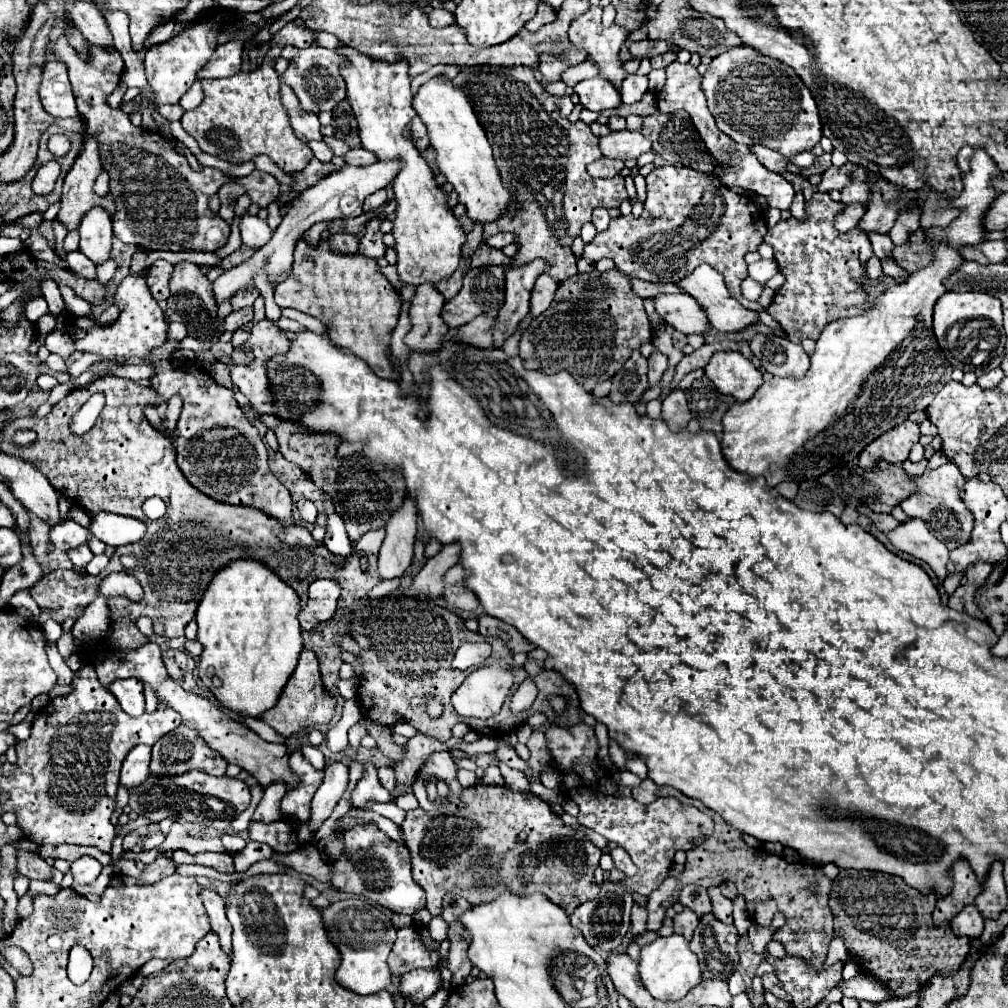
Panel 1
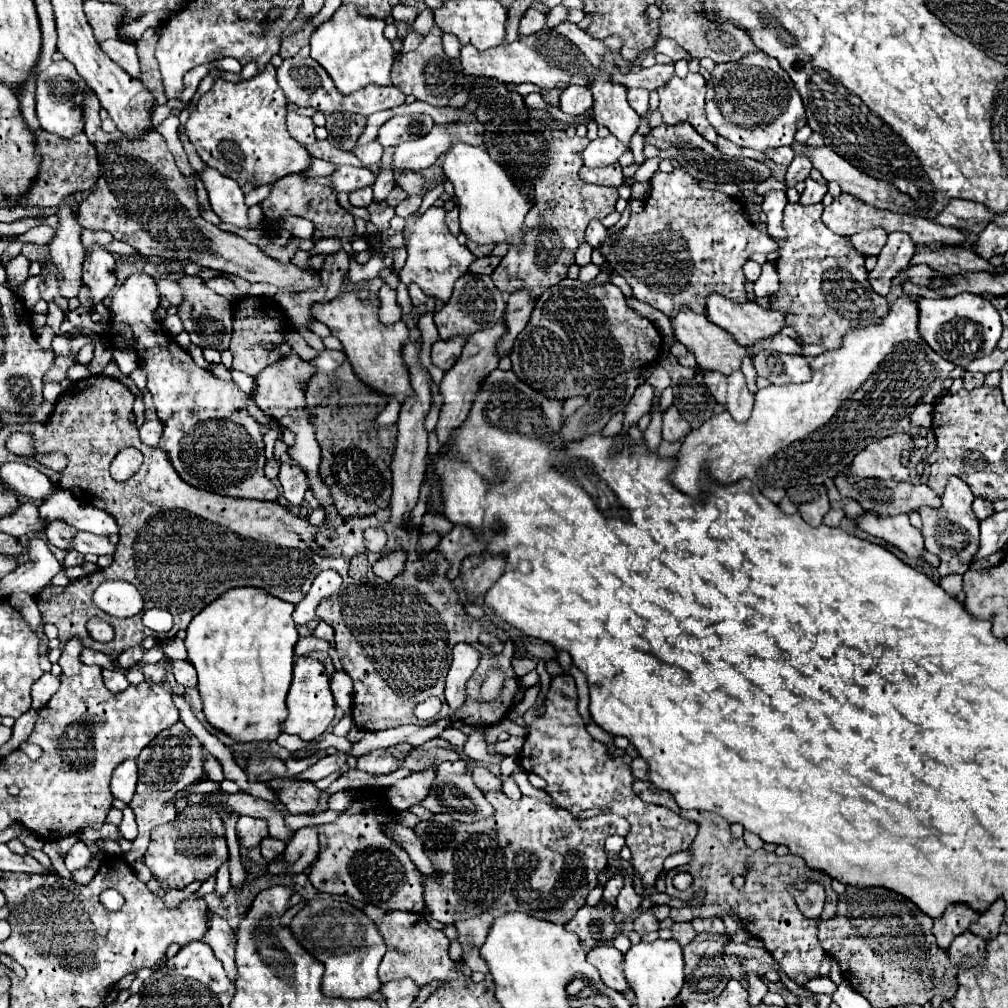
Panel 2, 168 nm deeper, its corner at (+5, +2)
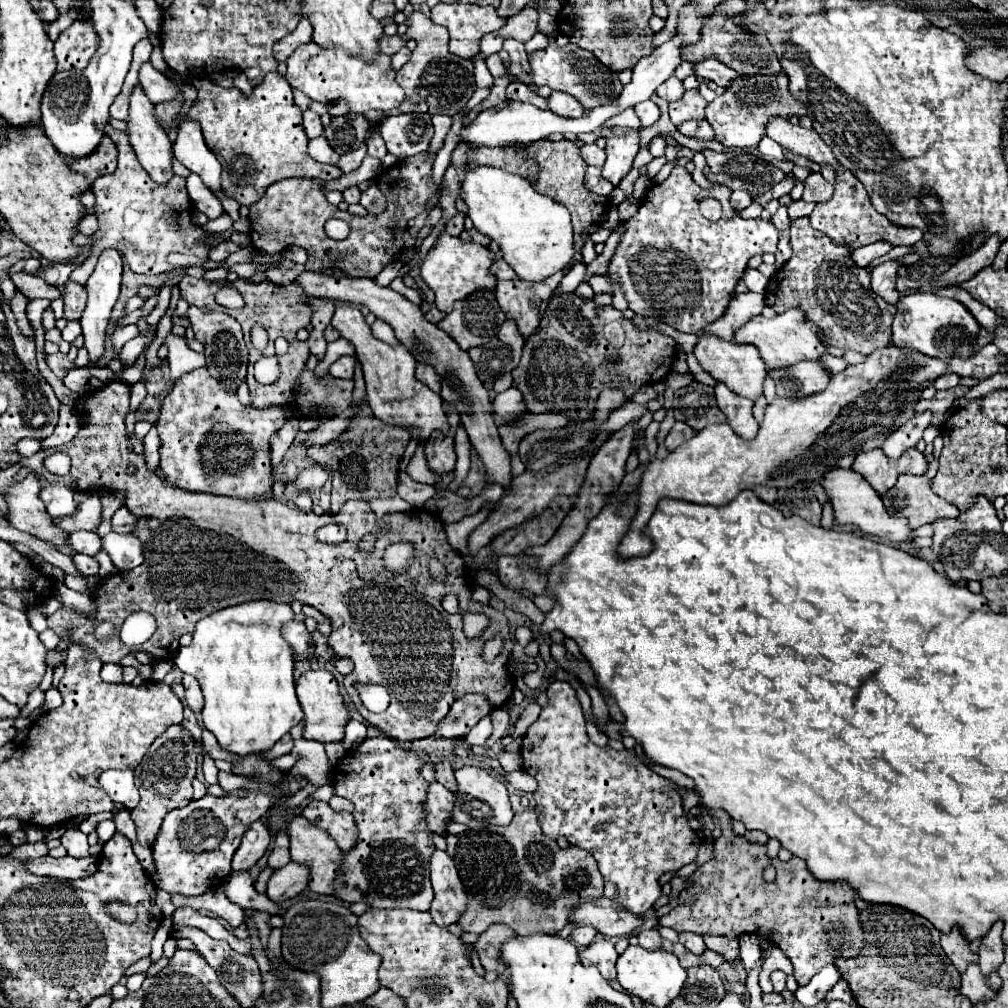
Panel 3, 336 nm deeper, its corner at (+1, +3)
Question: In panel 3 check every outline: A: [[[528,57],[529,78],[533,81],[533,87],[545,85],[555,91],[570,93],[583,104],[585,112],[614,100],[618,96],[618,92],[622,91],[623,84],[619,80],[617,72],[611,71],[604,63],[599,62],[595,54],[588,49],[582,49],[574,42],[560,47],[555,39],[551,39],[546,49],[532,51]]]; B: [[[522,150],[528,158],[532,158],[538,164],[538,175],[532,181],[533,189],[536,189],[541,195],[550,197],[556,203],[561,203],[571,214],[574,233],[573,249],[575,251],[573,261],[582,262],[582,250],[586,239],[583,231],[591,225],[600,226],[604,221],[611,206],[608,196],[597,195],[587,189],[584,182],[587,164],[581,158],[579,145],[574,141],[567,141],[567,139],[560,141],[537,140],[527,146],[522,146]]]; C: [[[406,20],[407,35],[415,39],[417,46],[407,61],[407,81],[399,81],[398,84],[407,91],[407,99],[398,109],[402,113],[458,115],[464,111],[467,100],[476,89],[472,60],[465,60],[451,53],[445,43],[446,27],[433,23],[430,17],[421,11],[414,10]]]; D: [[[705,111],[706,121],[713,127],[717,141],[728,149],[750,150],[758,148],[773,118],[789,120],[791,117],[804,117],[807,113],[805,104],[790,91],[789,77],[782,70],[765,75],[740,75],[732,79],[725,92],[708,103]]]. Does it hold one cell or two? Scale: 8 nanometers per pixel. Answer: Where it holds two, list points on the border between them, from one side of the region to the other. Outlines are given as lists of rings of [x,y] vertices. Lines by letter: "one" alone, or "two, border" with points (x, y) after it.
A: one
B: one
C: one
D: one

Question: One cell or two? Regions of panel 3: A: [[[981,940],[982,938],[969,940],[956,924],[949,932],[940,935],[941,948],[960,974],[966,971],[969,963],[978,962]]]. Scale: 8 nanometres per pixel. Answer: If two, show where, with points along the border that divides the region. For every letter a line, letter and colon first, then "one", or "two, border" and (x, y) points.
A: one

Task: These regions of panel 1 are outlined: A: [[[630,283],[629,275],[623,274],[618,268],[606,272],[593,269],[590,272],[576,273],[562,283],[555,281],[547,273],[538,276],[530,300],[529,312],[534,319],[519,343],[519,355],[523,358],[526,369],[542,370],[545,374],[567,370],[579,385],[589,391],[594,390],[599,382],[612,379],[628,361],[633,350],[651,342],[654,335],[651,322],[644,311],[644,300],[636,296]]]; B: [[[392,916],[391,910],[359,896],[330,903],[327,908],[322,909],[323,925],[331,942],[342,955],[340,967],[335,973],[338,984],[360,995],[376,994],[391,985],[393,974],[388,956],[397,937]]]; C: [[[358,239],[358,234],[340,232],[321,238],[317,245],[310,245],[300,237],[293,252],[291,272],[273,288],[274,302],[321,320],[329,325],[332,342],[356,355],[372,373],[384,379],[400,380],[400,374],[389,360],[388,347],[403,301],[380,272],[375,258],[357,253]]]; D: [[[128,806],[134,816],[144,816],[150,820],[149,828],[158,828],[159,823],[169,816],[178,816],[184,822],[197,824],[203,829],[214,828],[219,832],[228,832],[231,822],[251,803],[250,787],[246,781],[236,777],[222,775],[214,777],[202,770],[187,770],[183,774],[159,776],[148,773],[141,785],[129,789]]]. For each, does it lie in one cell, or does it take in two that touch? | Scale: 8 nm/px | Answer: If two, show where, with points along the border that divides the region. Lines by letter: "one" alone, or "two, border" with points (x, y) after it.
A: two, border (559, 283), (553, 299), (546, 309), (533, 317)
B: one
C: two, border (329, 238), (329, 245), (336, 252), (357, 253)
D: one

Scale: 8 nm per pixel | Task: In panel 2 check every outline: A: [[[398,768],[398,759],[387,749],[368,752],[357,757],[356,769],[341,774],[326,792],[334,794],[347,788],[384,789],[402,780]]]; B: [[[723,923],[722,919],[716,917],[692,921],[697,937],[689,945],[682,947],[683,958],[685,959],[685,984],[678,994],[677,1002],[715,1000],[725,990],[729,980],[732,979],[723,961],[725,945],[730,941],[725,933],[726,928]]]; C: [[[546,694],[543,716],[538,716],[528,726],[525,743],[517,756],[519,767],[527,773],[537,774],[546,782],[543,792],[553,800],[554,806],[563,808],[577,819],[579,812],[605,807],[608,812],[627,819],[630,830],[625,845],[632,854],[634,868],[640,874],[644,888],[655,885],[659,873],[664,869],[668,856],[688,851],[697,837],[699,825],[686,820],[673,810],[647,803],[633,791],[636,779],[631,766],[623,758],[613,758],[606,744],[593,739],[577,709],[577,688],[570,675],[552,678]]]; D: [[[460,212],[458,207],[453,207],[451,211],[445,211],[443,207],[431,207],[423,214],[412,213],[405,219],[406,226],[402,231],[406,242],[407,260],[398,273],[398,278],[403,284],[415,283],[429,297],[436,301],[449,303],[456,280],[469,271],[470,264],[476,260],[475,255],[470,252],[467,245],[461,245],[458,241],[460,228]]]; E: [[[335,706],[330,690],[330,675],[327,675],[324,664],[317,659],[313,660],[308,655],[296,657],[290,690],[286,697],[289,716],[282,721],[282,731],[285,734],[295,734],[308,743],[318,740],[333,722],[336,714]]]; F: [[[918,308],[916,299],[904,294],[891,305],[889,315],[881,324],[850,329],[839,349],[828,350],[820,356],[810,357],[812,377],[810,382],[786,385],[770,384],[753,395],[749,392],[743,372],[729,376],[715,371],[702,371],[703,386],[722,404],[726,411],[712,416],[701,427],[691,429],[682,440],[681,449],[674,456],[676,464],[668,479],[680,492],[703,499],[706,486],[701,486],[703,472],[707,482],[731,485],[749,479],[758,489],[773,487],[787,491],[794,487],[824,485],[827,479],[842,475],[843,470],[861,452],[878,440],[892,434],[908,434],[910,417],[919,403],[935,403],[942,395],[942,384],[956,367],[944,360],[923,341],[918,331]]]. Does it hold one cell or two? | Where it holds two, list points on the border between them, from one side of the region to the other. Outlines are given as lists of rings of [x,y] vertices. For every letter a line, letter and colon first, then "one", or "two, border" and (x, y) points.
A: two, border (355, 769), (367, 771), (374, 775), (388, 774), (397, 770)
B: two, border (697, 933), (705, 931), (707, 933), (725, 935)
C: one
D: two, border (446, 211), (446, 226), (457, 237)
E: one
F: two, border (754, 395), (751, 412), (744, 421), (737, 421), (725, 411)

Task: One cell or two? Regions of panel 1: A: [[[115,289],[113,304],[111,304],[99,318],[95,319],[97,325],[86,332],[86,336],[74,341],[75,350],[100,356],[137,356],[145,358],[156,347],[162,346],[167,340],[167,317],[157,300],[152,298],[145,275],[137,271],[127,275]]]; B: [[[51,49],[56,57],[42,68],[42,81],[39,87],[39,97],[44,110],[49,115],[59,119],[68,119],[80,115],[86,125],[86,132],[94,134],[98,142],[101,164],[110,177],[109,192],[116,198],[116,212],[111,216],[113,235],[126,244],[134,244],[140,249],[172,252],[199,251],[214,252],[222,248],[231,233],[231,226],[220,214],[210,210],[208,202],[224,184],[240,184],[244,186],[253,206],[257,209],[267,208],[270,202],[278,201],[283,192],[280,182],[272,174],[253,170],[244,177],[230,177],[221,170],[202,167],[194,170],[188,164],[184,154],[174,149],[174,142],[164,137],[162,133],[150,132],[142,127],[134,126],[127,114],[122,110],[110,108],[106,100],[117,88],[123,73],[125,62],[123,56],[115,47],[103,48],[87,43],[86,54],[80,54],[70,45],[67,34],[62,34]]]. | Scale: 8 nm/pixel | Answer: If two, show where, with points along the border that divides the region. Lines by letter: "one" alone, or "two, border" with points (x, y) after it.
A: two, border (113, 303), (120, 311), (116, 319), (105, 325), (97, 325)
B: two, border (55, 60), (61, 61), (66, 68), (74, 103), (79, 114)

